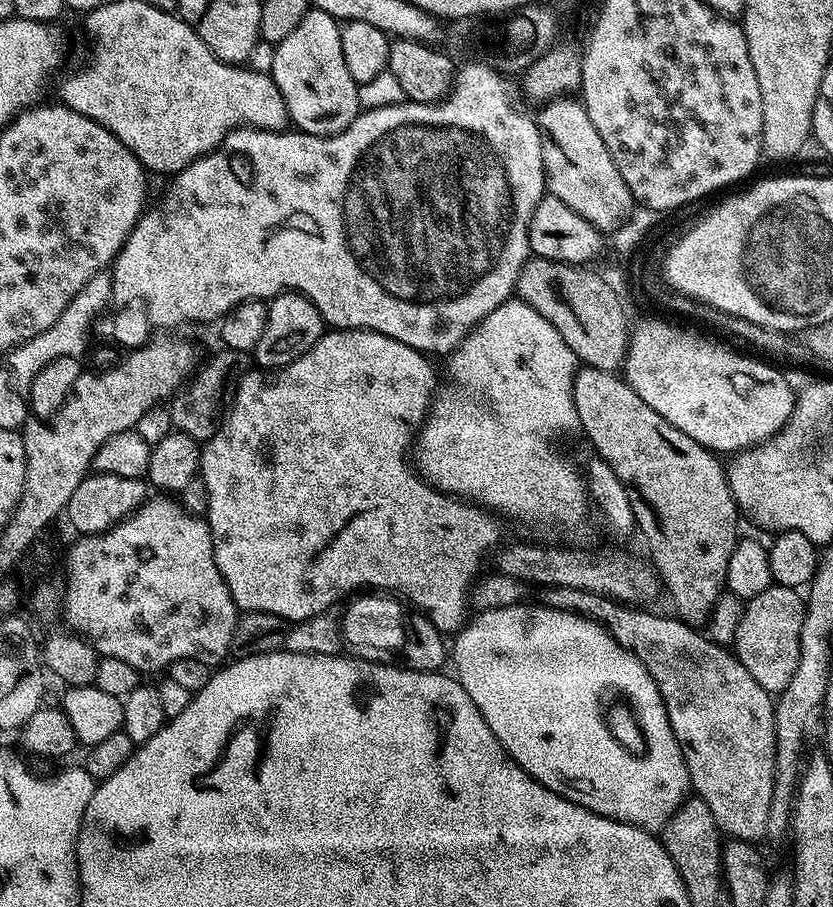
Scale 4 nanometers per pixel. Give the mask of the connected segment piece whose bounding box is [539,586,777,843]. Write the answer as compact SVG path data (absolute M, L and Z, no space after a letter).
M545 586L540 593L542 594L539 603L543 607L572 612L602 624L619 645L632 652L642 662L662 694L667 720L678 739L687 766L689 785L695 795L710 807L721 833L752 843L760 842L760 839L763 841L767 837L769 826L774 758L777 754L777 740L774 734L775 701L771 693L755 682L734 652L716 644L705 633L693 625L688 625L679 617L650 614L646 612L647 609L624 605L607 596L576 588Z

